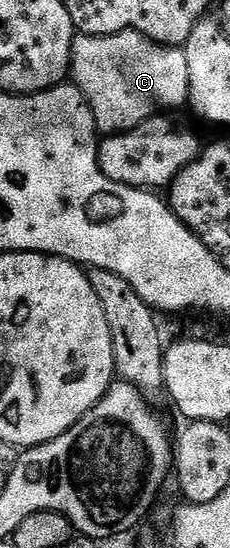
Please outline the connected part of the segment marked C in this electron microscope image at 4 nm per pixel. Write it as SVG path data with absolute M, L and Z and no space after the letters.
M123 30L110 36L80 36L72 43L72 68L70 71L71 81L86 96L86 100L92 109L92 115L96 121L96 129L101 135L111 136L122 134L126 130L135 130L148 118L163 115L165 112L176 112L180 105L188 102L188 89L190 88L190 68L186 68L186 56L183 49L174 46L159 46L146 36L142 36L133 30Z

